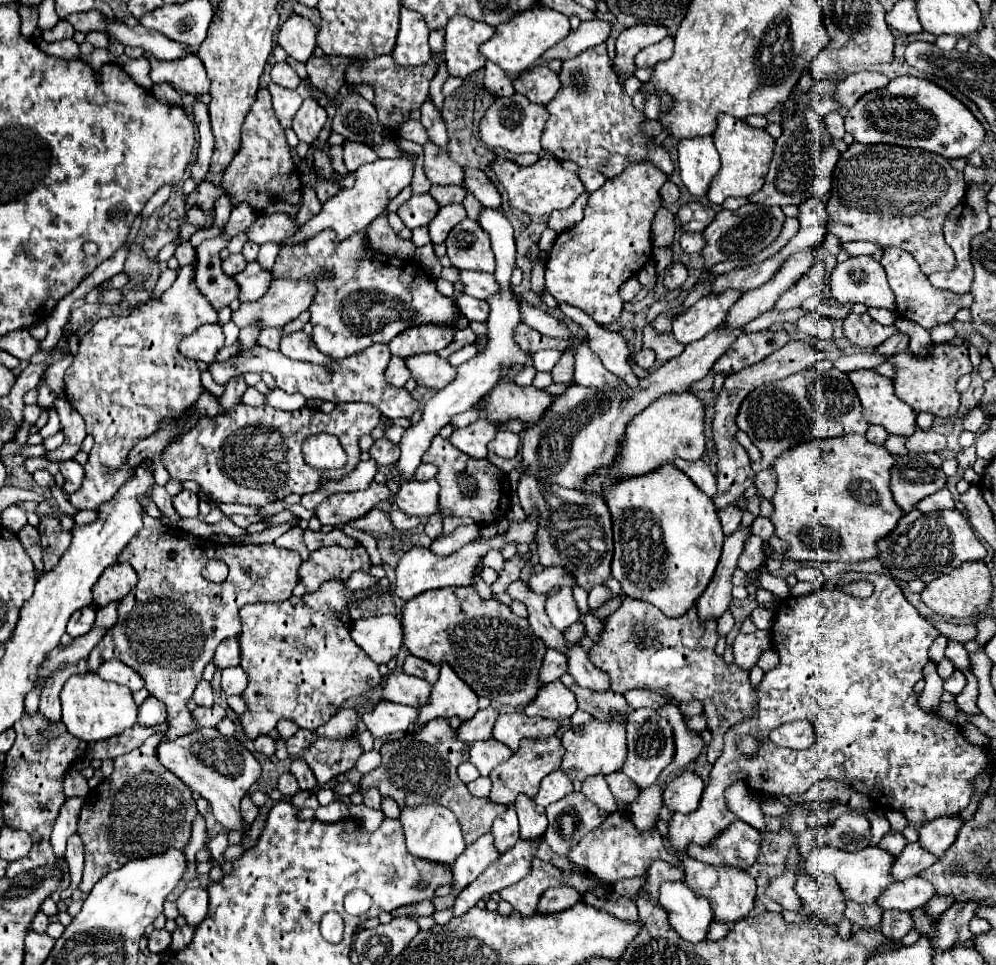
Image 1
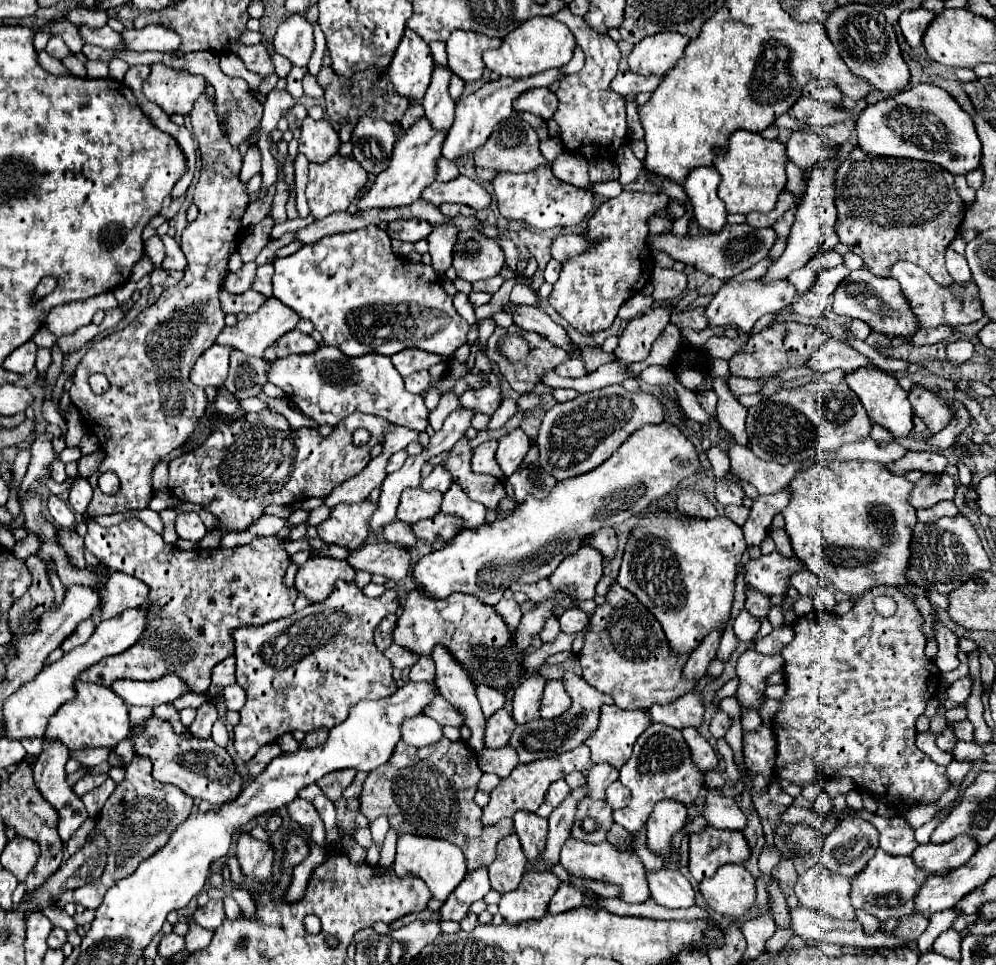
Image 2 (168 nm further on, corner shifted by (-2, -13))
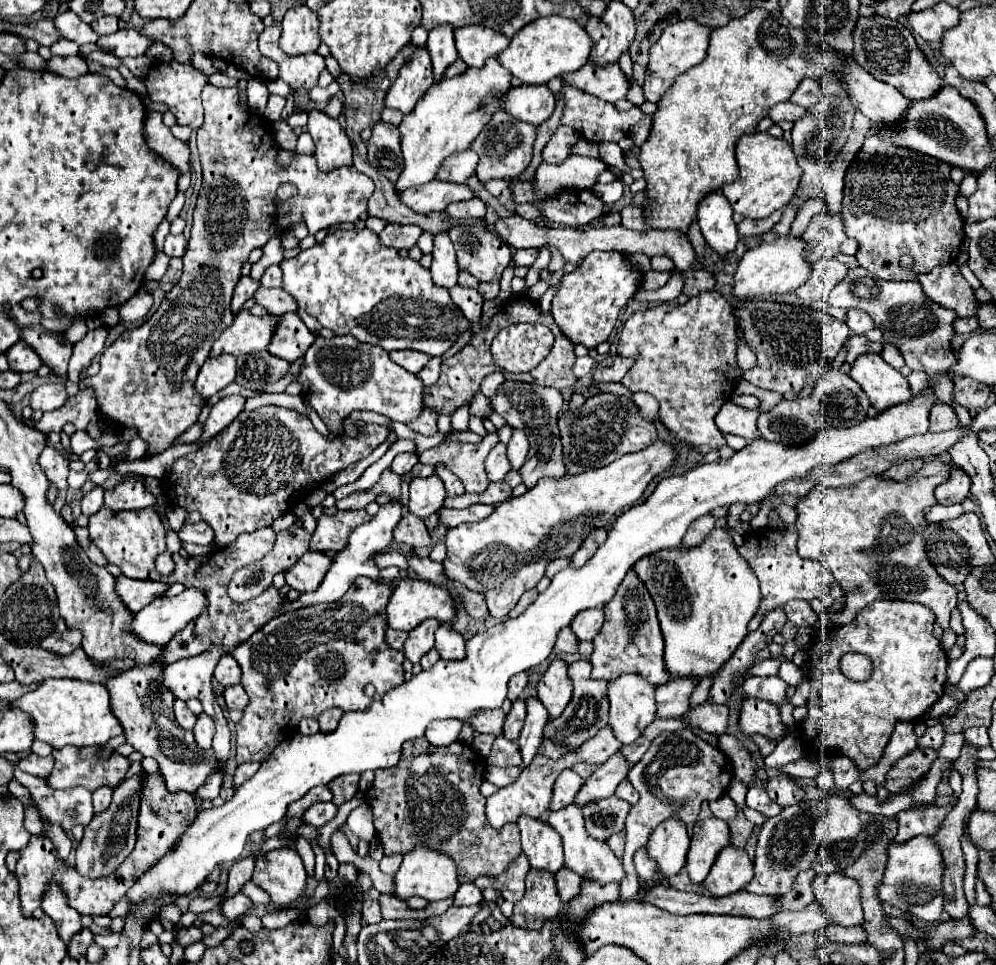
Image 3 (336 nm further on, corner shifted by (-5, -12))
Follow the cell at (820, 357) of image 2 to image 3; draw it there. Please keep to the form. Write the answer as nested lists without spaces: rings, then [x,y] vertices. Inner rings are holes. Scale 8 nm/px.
[[[854,335],[850,339],[850,345],[848,345],[848,357],[846,357],[846,361],[854,363],[860,355],[864,355],[870,349],[874,349],[874,353],[880,353],[882,347],[884,347],[884,343],[872,343],[864,335]]]

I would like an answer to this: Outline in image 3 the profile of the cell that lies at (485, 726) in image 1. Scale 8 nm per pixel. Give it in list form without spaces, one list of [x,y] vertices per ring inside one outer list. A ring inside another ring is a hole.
[[[518,699],[518,701],[514,701],[512,711],[510,711],[508,717],[506,717],[504,737],[510,739],[510,741],[516,741],[516,739],[520,737],[522,721],[524,721],[524,719],[526,719],[526,701],[524,701],[524,699]]]

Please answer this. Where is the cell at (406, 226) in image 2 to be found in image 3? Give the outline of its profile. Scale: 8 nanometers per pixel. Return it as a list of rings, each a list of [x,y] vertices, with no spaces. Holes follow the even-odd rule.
[[[386,225],[380,235],[368,229],[330,233],[322,243],[316,243],[312,249],[302,251],[298,257],[280,263],[284,273],[282,287],[298,301],[300,309],[316,317],[322,327],[332,329],[334,335],[354,335],[358,341],[380,345],[386,351],[414,349],[428,355],[444,355],[454,345],[458,335],[468,329],[470,323],[450,299],[448,289],[432,283],[428,269],[424,269],[418,261],[412,261],[410,257],[398,255],[398,251],[408,251],[410,247],[414,247],[420,235],[422,229],[416,225]]]

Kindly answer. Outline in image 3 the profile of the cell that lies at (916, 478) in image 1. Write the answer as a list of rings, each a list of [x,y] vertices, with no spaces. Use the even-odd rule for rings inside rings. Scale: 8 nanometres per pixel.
[[[956,469],[946,483],[936,487],[936,499],[940,505],[962,503],[968,497],[968,493],[970,493],[970,477],[962,469]]]

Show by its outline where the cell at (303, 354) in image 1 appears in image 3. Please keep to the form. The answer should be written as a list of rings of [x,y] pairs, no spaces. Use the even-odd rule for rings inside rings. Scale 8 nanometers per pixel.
[[[286,313],[278,317],[274,337],[268,345],[268,351],[292,363],[300,355],[306,353],[306,349],[314,343],[314,339],[316,335],[308,331],[308,327],[302,323],[298,313]]]

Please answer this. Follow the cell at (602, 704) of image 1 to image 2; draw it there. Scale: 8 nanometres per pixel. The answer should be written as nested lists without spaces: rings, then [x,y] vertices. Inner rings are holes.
[[[567,672],[563,678],[563,684],[573,700],[571,708],[561,714],[561,718],[555,720],[533,720],[527,724],[521,724],[515,728],[515,732],[509,738],[509,746],[517,750],[519,760],[523,764],[539,760],[539,758],[553,758],[555,754],[563,754],[569,752],[577,746],[581,746],[581,742],[585,740],[587,734],[591,734],[597,728],[599,722],[599,710],[603,704],[613,704],[613,698],[609,694],[603,694],[599,690],[595,690],[593,686],[589,686],[587,682],[583,682],[581,676],[577,676],[575,672]]]

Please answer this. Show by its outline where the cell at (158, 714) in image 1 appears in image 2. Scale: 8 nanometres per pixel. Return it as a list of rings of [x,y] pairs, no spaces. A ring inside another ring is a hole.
[[[171,704],[157,706],[157,708],[153,710],[153,716],[167,720],[167,722],[173,726],[173,730],[175,730],[177,734],[181,734],[181,732],[185,730],[185,726],[183,726],[183,724],[181,724],[181,720],[179,720],[179,712],[177,712],[177,710],[175,710]]]

